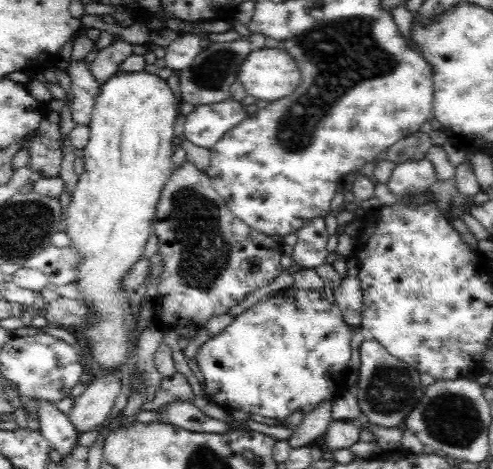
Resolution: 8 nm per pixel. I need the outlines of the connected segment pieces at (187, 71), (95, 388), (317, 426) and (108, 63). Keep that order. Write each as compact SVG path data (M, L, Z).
M249 34L241 35L230 42L204 41L200 52L193 58L192 64L180 72L180 98L194 105L220 103L231 98L230 86L238 81L240 66L252 52Z
M118 374L94 376L84 393L74 399L67 415L74 423L76 432L90 430L106 420L114 408L120 389L122 380Z
M326 400L326 403L320 404L318 408L314 408L303 416L296 432L287 439L291 448L308 447L308 444L316 438L324 434L327 426L332 422L333 403L331 400Z
M112 40L111 44L100 49L97 57L90 63L92 76L96 81L102 84L110 76L114 76L120 68L120 65L134 52L134 45L129 41Z

